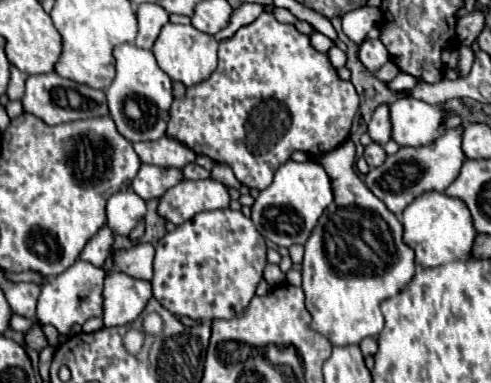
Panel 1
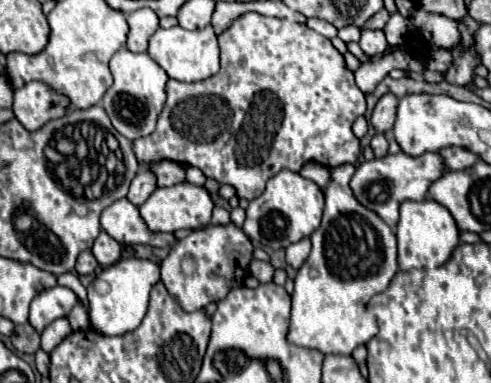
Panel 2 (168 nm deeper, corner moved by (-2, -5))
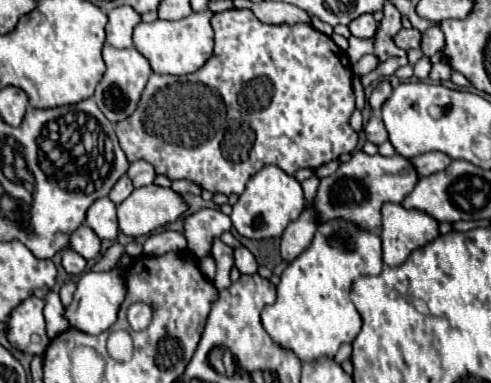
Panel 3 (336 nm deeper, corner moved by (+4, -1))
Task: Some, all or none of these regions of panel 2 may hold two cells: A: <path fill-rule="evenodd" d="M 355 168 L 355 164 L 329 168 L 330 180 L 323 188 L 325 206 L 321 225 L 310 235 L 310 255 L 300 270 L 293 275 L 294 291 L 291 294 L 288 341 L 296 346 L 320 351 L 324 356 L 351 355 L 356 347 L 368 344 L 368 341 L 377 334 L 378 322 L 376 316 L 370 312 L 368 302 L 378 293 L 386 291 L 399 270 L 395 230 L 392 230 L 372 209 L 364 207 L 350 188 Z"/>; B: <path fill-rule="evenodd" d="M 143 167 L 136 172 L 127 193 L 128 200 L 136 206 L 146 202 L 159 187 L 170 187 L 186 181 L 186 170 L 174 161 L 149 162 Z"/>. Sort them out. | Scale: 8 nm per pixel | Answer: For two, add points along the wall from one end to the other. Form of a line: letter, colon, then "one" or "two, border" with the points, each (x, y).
A: one
B: two, border (144, 168), (146, 167), (155, 175), (158, 187)

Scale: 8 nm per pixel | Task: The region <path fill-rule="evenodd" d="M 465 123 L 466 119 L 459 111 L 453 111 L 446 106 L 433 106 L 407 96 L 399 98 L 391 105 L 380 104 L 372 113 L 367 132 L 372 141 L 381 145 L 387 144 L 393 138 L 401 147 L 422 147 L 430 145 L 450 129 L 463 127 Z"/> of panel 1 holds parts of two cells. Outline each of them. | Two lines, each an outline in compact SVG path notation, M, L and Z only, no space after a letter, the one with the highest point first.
M403 97L389 105L390 117L392 124L392 137L401 147L422 147L430 145L437 138L441 137L450 129L458 129L466 123L464 115L459 111L446 108L446 106L438 107L417 100L413 97Z
M380 104L380 106L374 110L374 113L372 113L371 120L367 126L367 132L372 138L372 141L381 145L387 144L392 137L389 105Z

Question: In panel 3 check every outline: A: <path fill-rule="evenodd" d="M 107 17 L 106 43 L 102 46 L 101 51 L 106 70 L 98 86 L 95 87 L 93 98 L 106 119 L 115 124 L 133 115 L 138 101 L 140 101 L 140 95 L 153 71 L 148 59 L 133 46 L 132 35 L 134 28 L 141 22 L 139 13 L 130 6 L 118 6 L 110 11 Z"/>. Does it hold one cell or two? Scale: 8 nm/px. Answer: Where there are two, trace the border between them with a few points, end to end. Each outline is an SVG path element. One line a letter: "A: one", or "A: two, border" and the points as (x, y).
A: two, border (106, 44), (117, 47), (133, 46)

